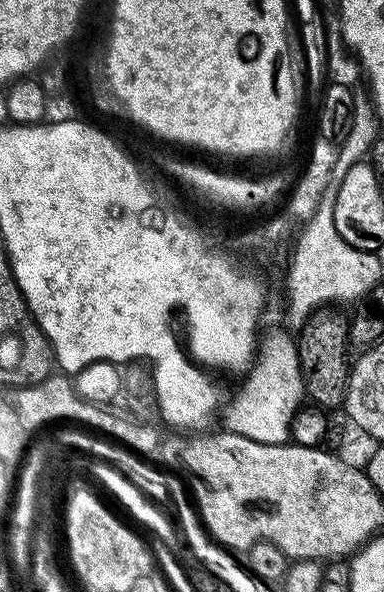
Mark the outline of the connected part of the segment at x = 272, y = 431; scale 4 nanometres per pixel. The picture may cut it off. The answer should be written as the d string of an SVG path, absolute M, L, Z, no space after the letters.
M285 329L274 330L270 335L263 337L258 343L258 349L254 355L254 361L250 363L241 379L242 387L234 394L234 399L227 401L224 406L226 410L225 429L233 434L244 436L247 443L260 446L280 446L291 441L290 425L296 413L304 402L304 387L302 384L302 373L298 363L298 347L293 337L285 334Z

